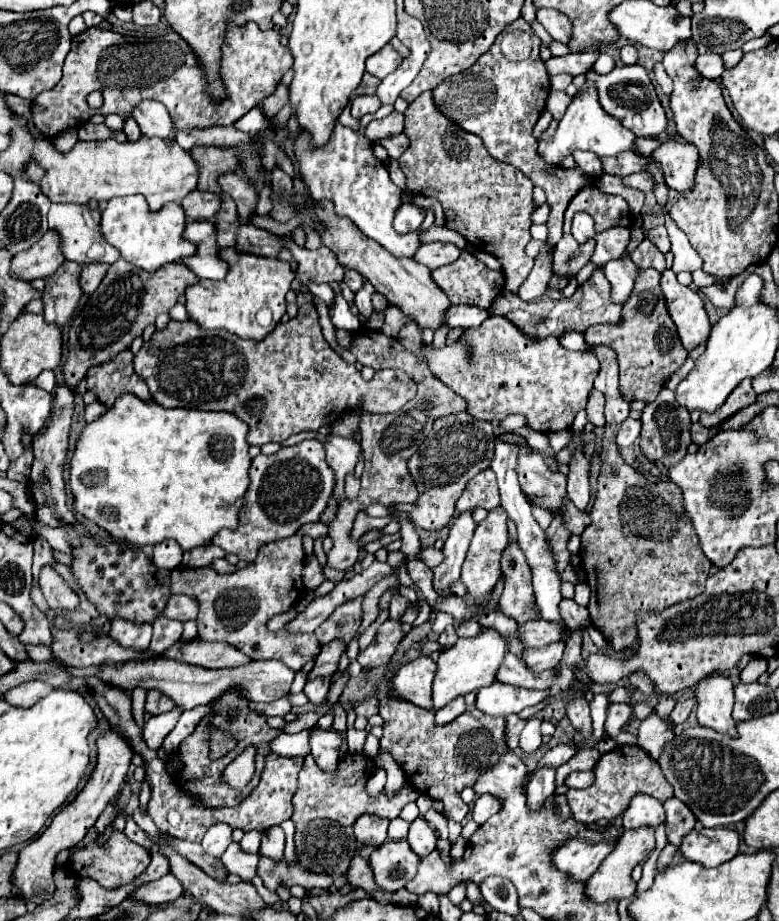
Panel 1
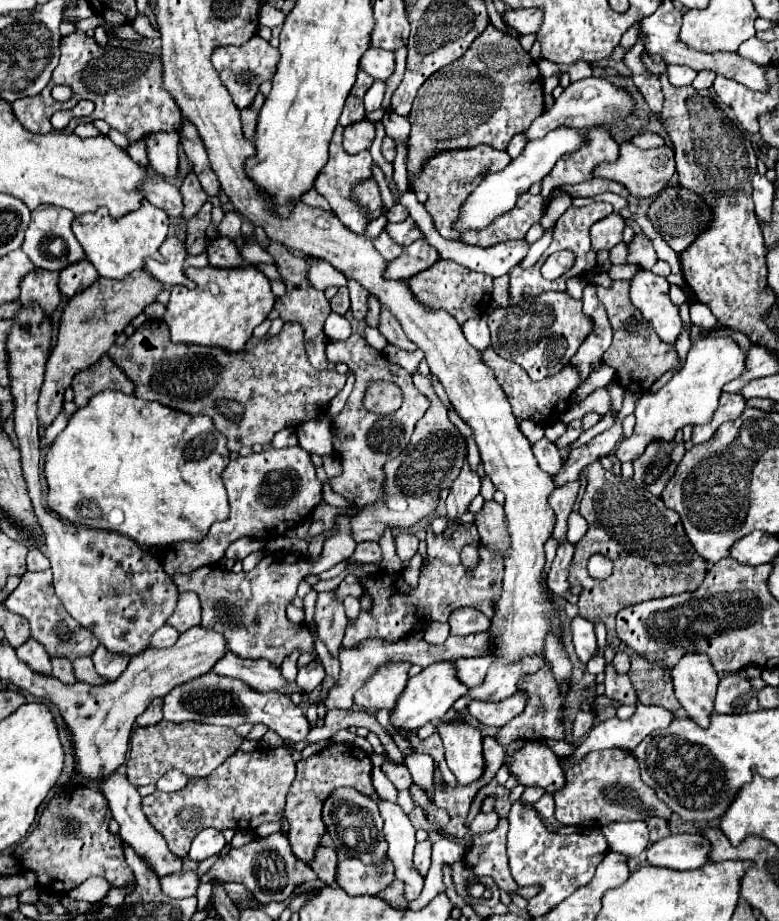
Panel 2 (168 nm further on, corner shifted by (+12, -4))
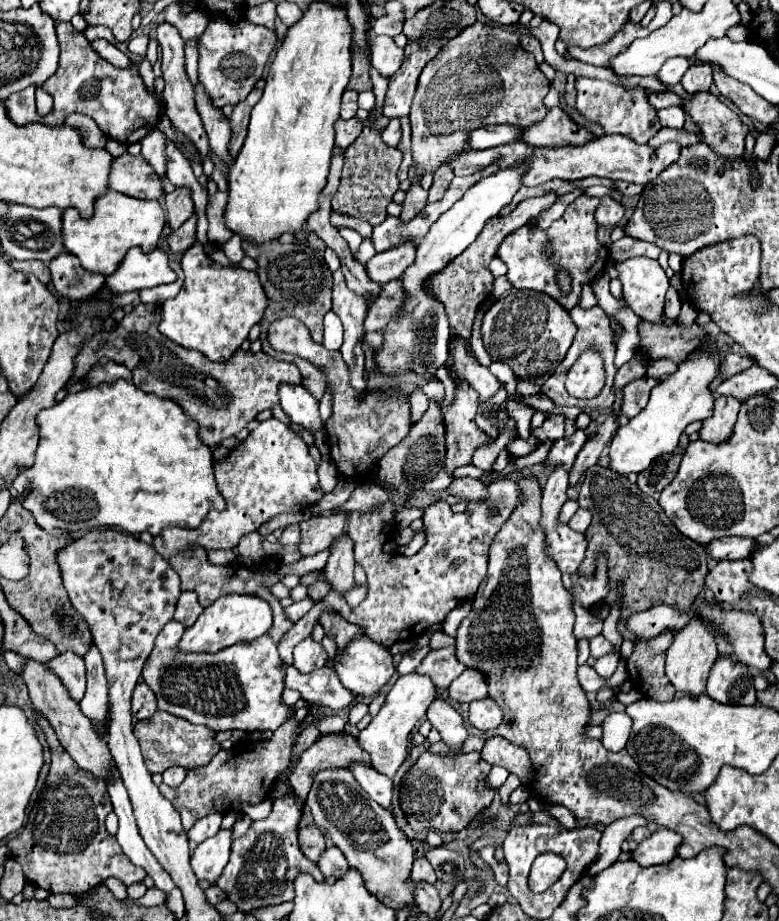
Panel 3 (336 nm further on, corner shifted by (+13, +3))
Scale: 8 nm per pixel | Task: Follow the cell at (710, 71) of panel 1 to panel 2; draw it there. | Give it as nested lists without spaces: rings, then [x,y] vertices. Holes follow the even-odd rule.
[[[667,66],[667,74],[673,86],[689,86],[695,80],[697,70],[685,68],[685,66]]]

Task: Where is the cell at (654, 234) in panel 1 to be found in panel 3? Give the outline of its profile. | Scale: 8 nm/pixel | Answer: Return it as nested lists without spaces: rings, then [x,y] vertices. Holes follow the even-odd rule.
[[[622,237],[620,241],[610,245],[610,257],[614,261],[624,261],[624,259],[630,259],[630,257],[640,257],[640,255],[650,257],[650,259],[658,259],[660,253],[662,253],[660,247],[632,239],[632,237]]]

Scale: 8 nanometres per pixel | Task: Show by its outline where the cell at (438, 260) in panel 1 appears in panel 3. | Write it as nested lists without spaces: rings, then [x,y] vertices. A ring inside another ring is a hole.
[[[406,241],[398,247],[392,247],[388,251],[376,253],[364,267],[374,283],[388,283],[392,279],[400,279],[400,275],[412,265],[416,253],[416,245]]]

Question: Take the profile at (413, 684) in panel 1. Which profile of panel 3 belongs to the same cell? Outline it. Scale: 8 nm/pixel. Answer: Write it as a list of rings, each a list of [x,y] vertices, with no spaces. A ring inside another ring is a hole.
[[[356,635],[346,647],[344,651],[336,655],[336,663],[332,667],[336,671],[336,675],[340,677],[340,681],[354,693],[358,693],[360,697],[372,697],[376,695],[392,677],[394,673],[394,663],[392,663],[392,655],[388,649],[384,649],[382,645],[376,645],[370,637],[366,635]]]

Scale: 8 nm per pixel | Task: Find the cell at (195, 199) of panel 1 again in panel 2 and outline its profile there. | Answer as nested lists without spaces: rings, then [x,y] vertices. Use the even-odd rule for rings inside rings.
[[[151,178],[151,180],[147,180],[143,184],[143,192],[145,192],[145,198],[153,206],[165,210],[171,218],[179,218],[181,216],[183,198],[181,198],[181,192],[173,184],[169,184],[165,180],[159,180],[159,178]]]

